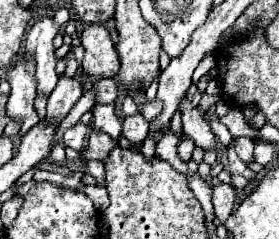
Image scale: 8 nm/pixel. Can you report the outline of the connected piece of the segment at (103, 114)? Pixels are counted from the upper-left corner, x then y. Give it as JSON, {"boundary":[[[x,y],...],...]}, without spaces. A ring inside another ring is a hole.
{"boundary":[[[96,104],[92,108],[92,114],[94,114],[94,130],[106,132],[118,142],[120,140],[120,124],[122,124],[122,120],[116,116],[114,104]]]}

